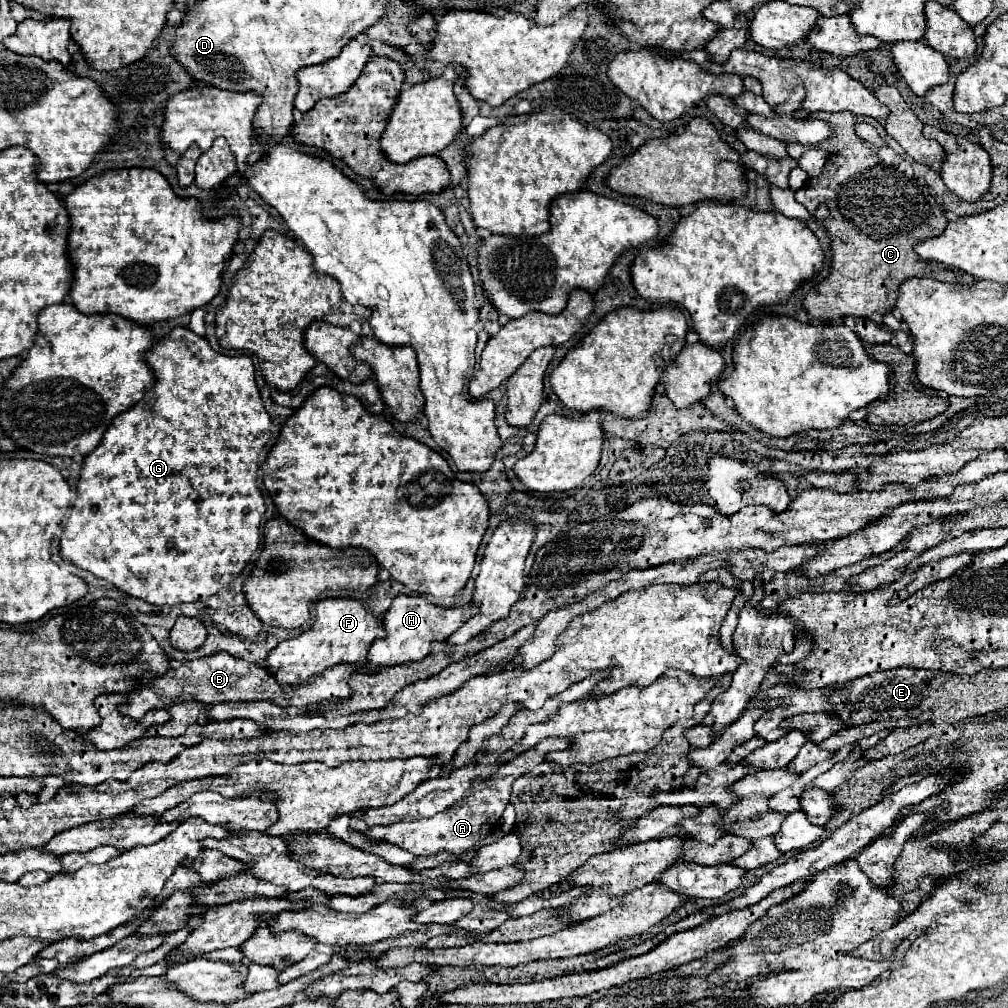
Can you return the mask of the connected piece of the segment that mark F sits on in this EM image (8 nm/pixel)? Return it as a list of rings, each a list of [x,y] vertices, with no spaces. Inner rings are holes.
[[[350,597],[322,599],[316,603],[316,619],[312,627],[278,645],[266,659],[266,669],[270,669],[270,673],[282,685],[302,683],[308,681],[312,675],[322,673],[338,663],[364,665],[372,641],[382,639],[384,635],[386,633],[382,619],[376,617],[370,609],[366,609],[360,601]]]

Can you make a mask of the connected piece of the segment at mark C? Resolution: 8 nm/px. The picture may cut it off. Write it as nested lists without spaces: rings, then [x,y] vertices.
[[[848,111],[842,113],[810,113],[810,119],[822,119],[830,123],[834,129],[834,137],[830,141],[819,145],[821,149],[830,151],[830,157],[822,169],[822,175],[808,179],[798,191],[796,191],[796,201],[802,203],[812,215],[816,213],[818,205],[828,205],[828,217],[822,221],[826,227],[826,233],[830,237],[830,247],[832,247],[832,271],[828,277],[812,289],[806,299],[804,299],[804,309],[810,317],[820,319],[820,321],[834,321],[842,319],[846,315],[854,317],[870,317],[872,313],[890,313],[896,303],[896,291],[898,285],[910,277],[932,277],[944,283],[974,283],[972,275],[966,275],[966,281],[962,281],[964,273],[948,269],[944,265],[930,265],[928,261],[922,261],[914,253],[914,245],[918,241],[924,241],[928,237],[940,235],[948,221],[944,217],[944,209],[936,203],[936,199],[924,191],[924,187],[918,187],[914,177],[906,177],[902,171],[896,167],[884,165],[878,155],[872,153],[870,145],[876,147],[886,147],[886,141],[880,137],[880,133],[868,125],[868,123],[856,123],[854,127],[854,115]]]

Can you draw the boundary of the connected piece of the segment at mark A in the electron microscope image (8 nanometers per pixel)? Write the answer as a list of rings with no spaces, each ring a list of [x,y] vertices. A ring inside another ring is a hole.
[[[547,738],[540,741],[536,747],[528,749],[526,753],[520,753],[510,763],[500,765],[498,772],[492,775],[488,781],[474,785],[466,793],[466,797],[462,797],[462,801],[456,801],[452,807],[448,807],[446,811],[442,811],[434,817],[400,821],[400,823],[394,823],[394,825],[388,825],[388,827],[368,827],[364,821],[352,821],[350,831],[366,835],[370,843],[388,841],[392,845],[398,845],[400,849],[412,853],[414,857],[432,857],[432,855],[438,855],[442,851],[448,851],[448,853],[452,853],[460,859],[468,851],[474,851],[476,845],[498,825],[502,811],[508,805],[508,797],[510,797],[512,783],[514,783],[516,775],[520,777],[520,775],[528,773],[530,769],[534,769],[534,765],[544,761],[546,753],[564,750],[568,746],[568,739]]]

